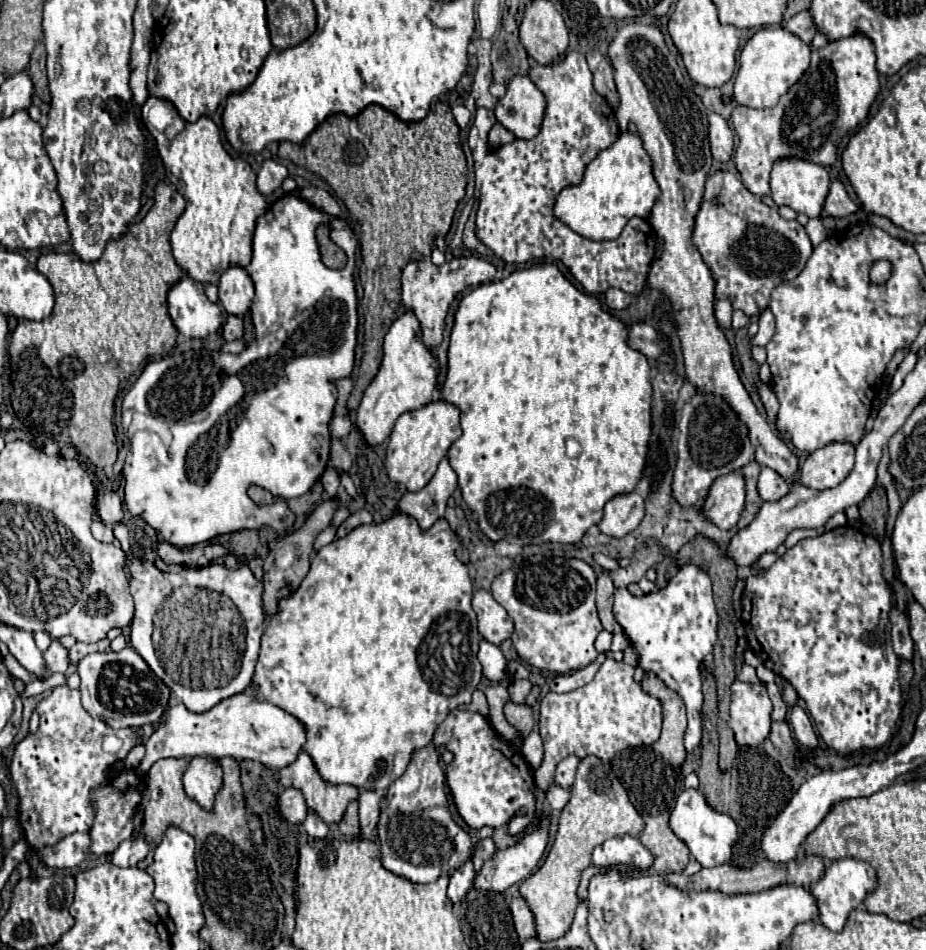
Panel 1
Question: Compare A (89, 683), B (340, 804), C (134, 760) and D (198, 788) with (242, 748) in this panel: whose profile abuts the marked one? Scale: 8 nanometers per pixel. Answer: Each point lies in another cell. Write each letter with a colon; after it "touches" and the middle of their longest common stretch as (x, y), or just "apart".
A: touches (162, 716)
B: touches (289, 763)
C: touches (143, 755)
D: touches (204, 754)

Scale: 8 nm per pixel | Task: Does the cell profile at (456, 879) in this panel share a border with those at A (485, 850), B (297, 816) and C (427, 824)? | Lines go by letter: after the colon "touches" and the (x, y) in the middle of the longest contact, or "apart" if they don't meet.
A: touches (473, 866)
B: apart
C: touches (459, 867)

